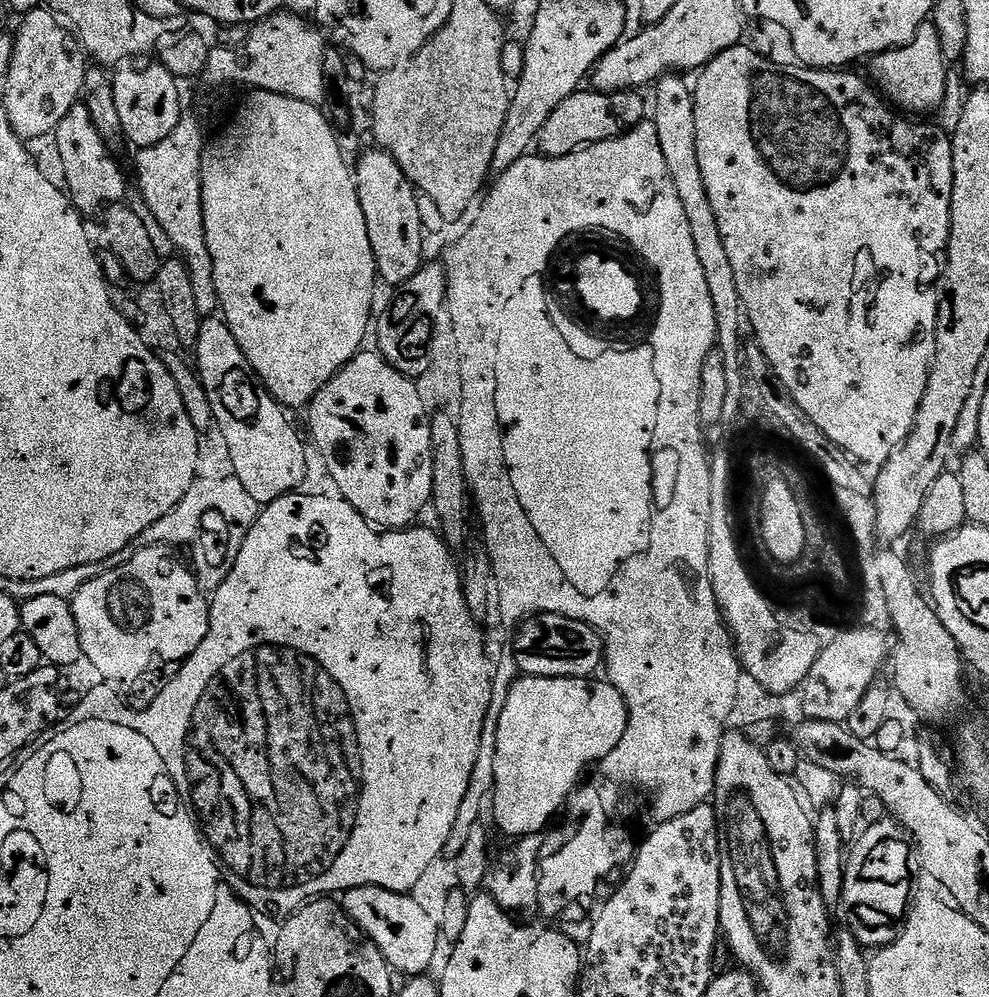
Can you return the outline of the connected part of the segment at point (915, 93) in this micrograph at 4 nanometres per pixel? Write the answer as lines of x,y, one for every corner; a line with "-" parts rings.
925,22
922,26
918,26
914,38
908,44
902,45
901,48
891,48
889,52
879,52
878,55
871,57
870,64
872,64
871,83
883,93
889,105
895,106
908,114
916,114
912,112
932,112
935,108
943,106
944,95
948,92
948,68
950,68
950,64
949,61
944,59
938,30
931,22

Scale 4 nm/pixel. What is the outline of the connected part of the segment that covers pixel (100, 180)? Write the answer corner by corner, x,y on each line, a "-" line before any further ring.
84,103
75,104
62,118
61,124
55,130
54,139
56,152
60,155
60,168
64,171
63,183
66,185
72,205
80,211
81,216
99,217
109,206
119,205
123,201
120,199
128,188
127,182
124,181
124,172
116,161
117,157
95,129
90,112

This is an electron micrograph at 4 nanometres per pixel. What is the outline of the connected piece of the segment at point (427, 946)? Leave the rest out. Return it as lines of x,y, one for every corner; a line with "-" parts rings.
372,884
349,888
342,896
344,913
378,946
378,950
386,958
389,968
403,972
405,977
425,975
428,967
436,960
436,947
442,944
441,932
437,917
426,914
415,898
406,892
391,892
385,888
376,888

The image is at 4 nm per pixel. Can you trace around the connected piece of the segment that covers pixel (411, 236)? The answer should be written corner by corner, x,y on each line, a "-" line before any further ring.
365,151
354,164
356,193
366,214
366,230
374,250
376,270
381,281
393,286
405,284
425,263
424,220
416,201
418,189
411,184
398,162
385,151

